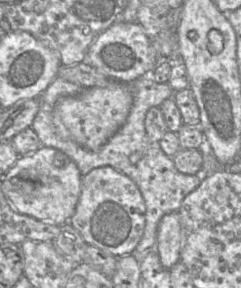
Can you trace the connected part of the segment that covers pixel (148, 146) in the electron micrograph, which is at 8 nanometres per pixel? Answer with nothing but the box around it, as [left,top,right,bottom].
[31,75,206,263]

